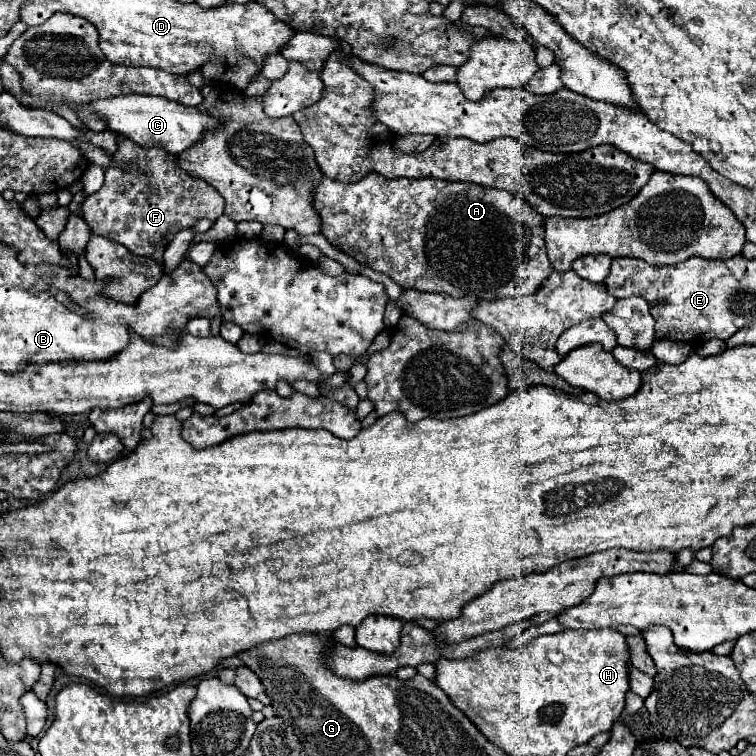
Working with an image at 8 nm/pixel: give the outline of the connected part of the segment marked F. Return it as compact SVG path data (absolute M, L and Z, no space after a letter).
M121 137L117 143L117 159L133 159L133 163L145 171L145 177L135 175L135 171L129 175L129 171L117 171L115 167L105 169L103 187L89 195L81 205L83 219L93 233L125 245L133 255L151 257L163 265L163 253L173 237L199 219L219 219L223 215L225 201L205 181L181 171L173 155L161 149L145 151Z

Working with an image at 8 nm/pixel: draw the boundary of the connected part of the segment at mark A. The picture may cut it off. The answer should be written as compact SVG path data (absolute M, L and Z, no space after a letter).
M369 173L357 183L341 183L321 177L313 189L313 207L321 217L321 235L327 237L335 249L351 255L373 271L389 275L403 289L447 293L455 299L475 297L479 301L495 301L533 295L553 273L543 239L545 217L509 191L431 177L387 181L379 173Z

